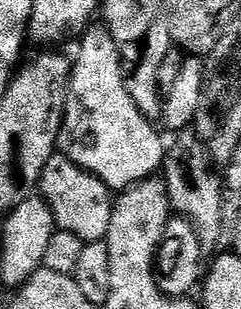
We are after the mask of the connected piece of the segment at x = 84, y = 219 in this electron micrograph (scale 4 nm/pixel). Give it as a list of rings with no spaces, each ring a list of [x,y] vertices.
[[[57,153],[49,165],[45,165],[38,190],[53,213],[58,230],[73,233],[84,243],[106,240],[113,195],[100,179],[69,161],[63,154]]]

